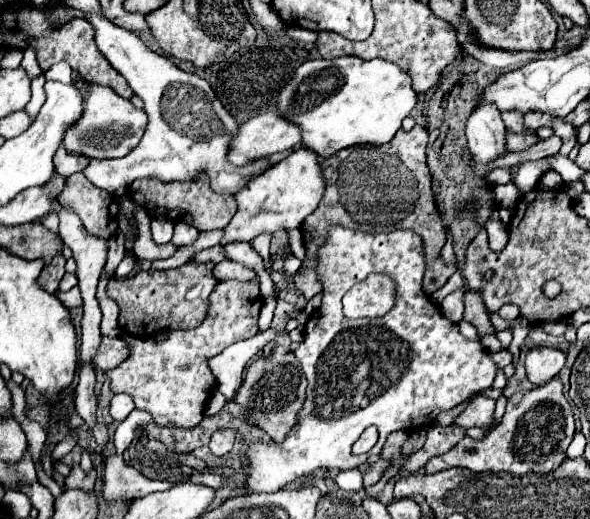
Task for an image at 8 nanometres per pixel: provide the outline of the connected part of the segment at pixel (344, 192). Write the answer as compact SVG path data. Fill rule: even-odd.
M414 125L412 131L400 129L386 145L352 145L330 159L322 159L320 167L326 191L318 209L302 223L306 255L316 259L316 243L324 239L324 231L328 231L332 223L352 227L356 231L412 229L424 237L424 251L428 259L428 271L424 275L422 289L426 295L438 291L448 277L458 271L458 265L446 265L440 255L446 243L446 231L430 189L426 143L428 131L422 125Z

